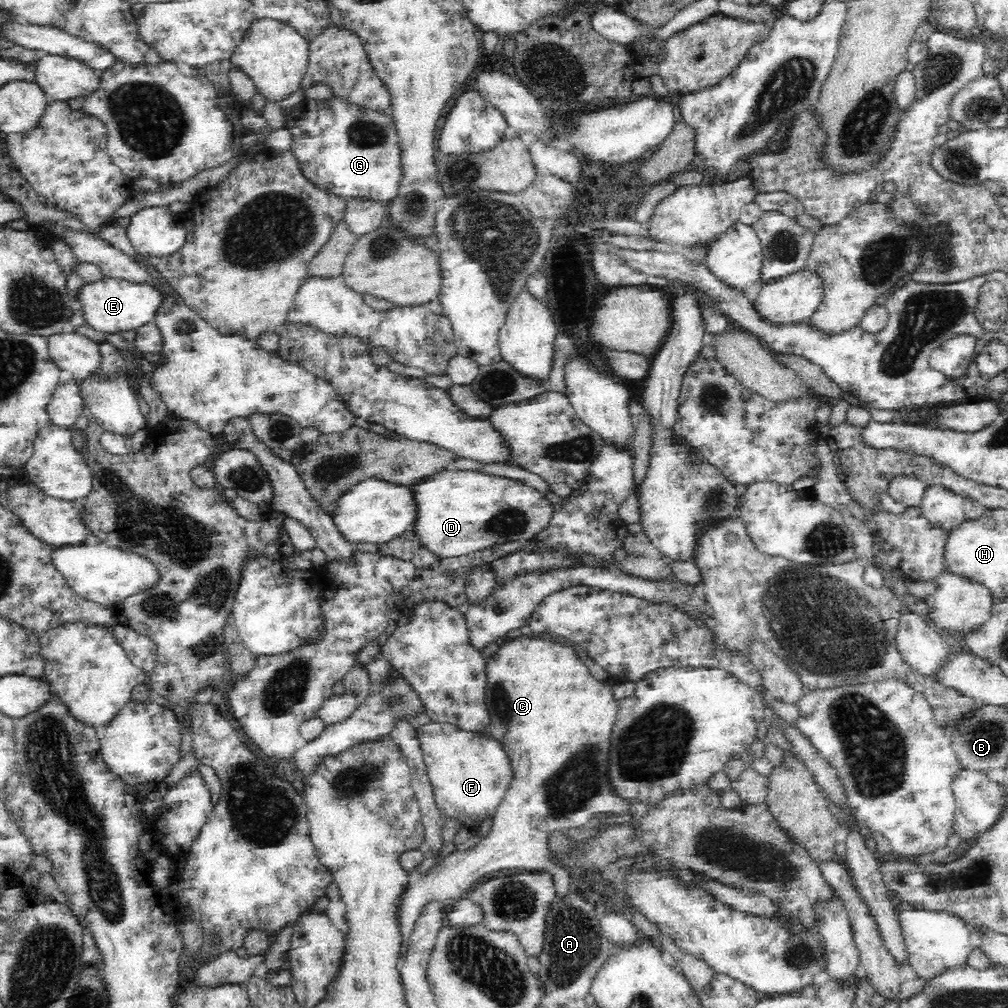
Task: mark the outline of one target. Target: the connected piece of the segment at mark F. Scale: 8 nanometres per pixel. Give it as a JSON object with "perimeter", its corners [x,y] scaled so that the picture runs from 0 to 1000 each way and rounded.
{"perimeter":[[[428,716],[421,720],[414,720],[415,731],[417,731],[418,742],[421,746],[421,755],[425,763],[425,770],[431,779],[431,790],[433,797],[438,803],[441,811],[450,810],[461,814],[460,821],[464,819],[471,822],[480,813],[491,810],[493,800],[497,797],[501,786],[510,772],[510,761],[505,747],[497,734],[478,726],[464,726],[458,723],[446,721],[445,719]]]}

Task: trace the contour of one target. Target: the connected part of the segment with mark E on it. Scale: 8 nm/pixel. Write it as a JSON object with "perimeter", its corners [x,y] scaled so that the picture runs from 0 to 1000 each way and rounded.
{"perimeter":[[[105,276],[97,281],[83,282],[79,286],[76,298],[83,305],[84,320],[95,328],[118,330],[131,327],[153,319],[161,302],[165,300],[165,291],[157,282],[148,278],[124,278],[124,276]]]}

